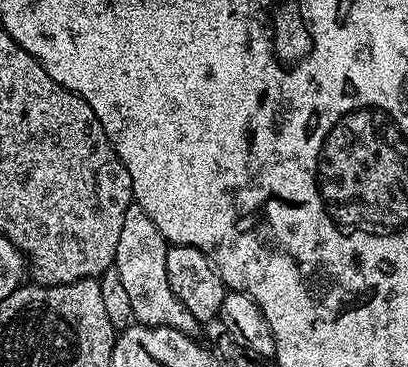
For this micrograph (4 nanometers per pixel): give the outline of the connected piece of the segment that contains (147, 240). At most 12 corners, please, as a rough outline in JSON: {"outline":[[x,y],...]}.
{"outline":[[137,205],[113,266],[136,324],[195,337],[201,321],[177,301],[168,242]]}

